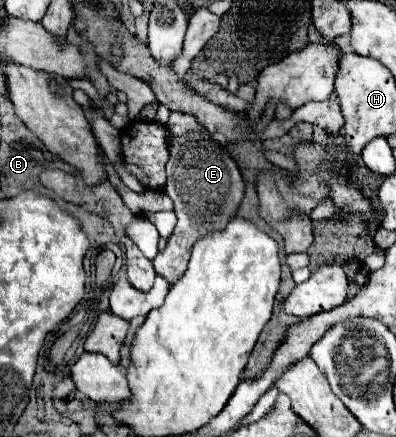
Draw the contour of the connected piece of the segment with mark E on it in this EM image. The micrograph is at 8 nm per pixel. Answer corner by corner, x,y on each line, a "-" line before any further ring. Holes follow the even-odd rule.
200,133
176,137
176,147
172,147
170,151
166,173
168,181
164,189
174,201
178,225
170,235
166,249
154,257
154,269
170,285
174,285
186,271
194,243
210,231
222,231
228,225
228,219
236,215
238,205
244,197
244,181
232,157
-
212,147
218,151
212,151

